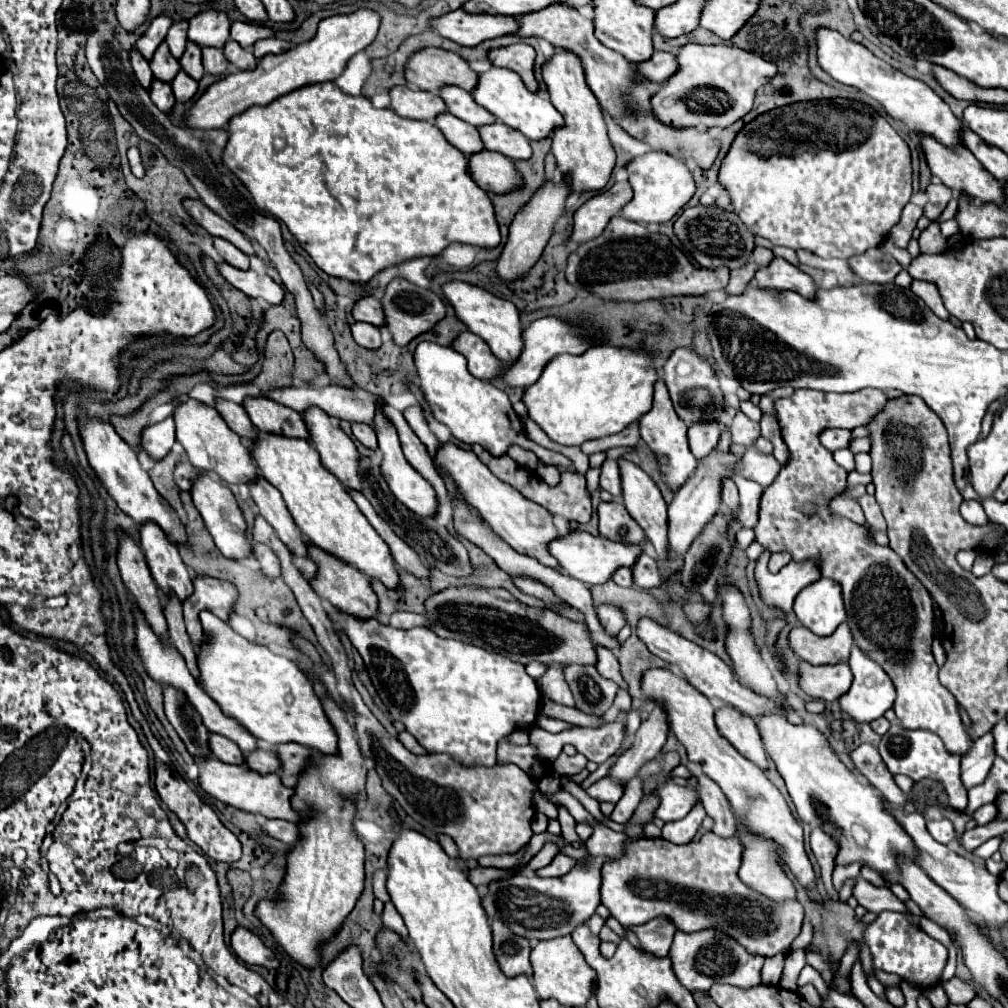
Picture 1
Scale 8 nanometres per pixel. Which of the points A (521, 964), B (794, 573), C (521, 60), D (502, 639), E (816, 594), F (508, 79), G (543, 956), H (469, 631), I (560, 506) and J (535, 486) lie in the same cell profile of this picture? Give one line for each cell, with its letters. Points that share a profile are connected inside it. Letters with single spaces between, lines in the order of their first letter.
A
B
C
D H
E
F
G
I J

